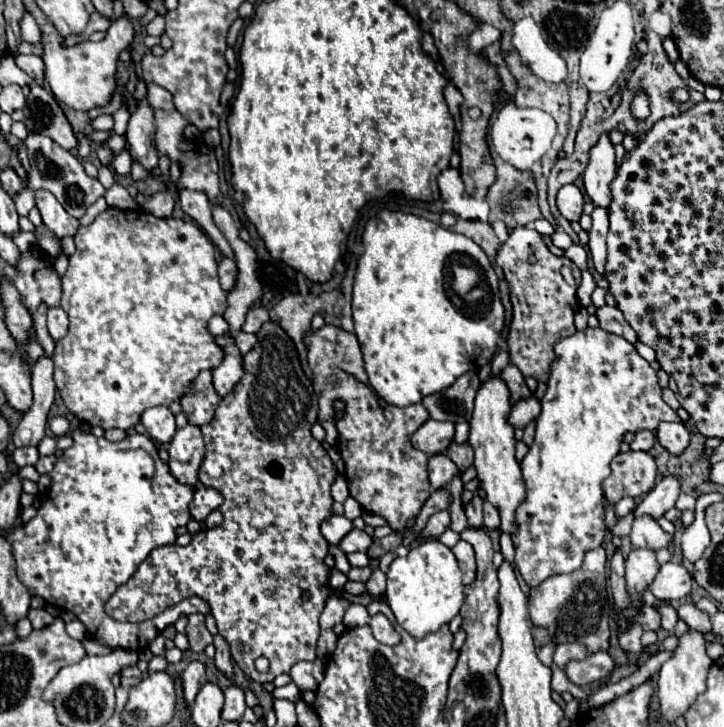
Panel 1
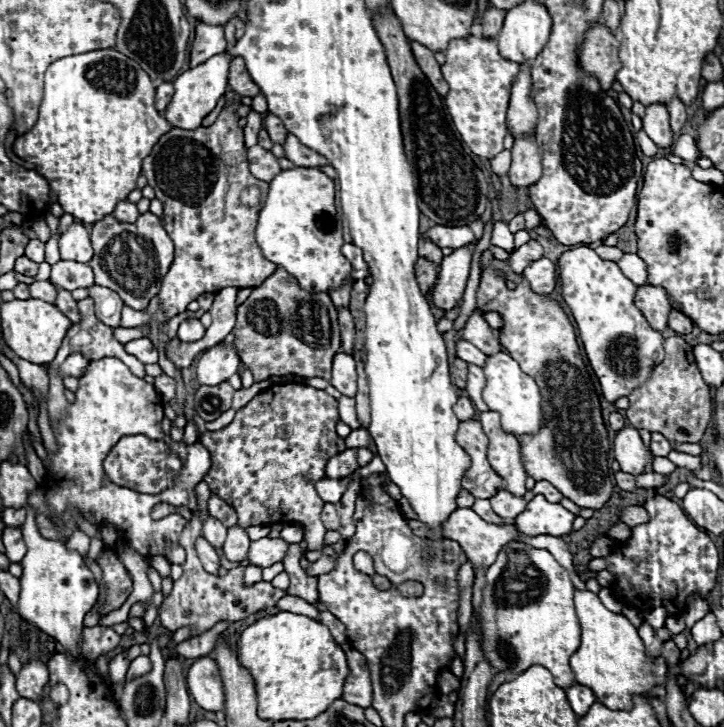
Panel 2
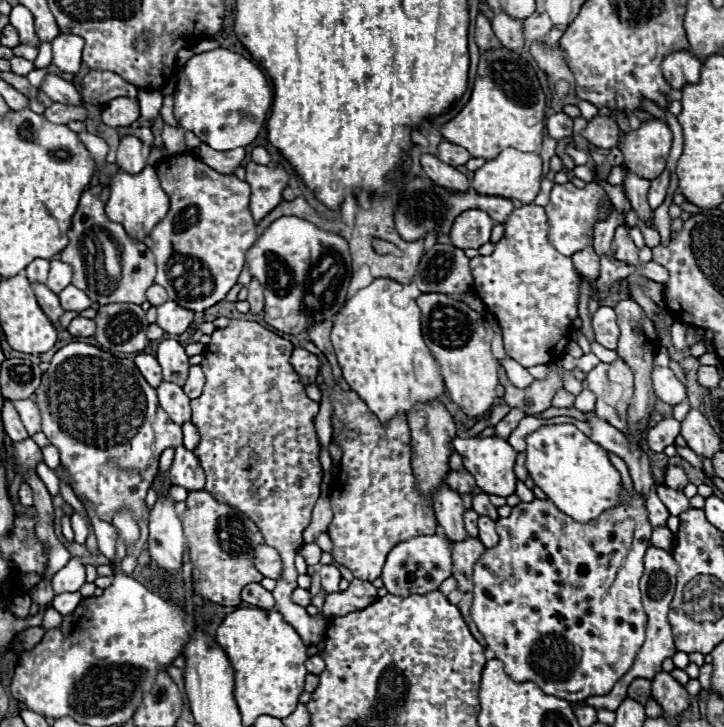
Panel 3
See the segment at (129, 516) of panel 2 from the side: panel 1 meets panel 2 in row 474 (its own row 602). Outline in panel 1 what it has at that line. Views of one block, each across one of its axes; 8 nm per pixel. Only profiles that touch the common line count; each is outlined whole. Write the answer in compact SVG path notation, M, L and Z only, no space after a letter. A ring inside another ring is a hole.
M74 430L72 438L74 446L64 450L64 456L58 458L54 470L50 472L52 486L48 500L38 508L38 514L30 522L26 522L24 526L16 526L6 536L12 542L16 572L32 596L40 596L48 604L60 606L76 614L76 618L88 628L88 632L106 646L142 650L150 644L152 638L156 638L158 630L162 632L164 626L176 624L180 616L210 612L208 604L200 598L186 598L184 602L168 608L160 618L144 622L116 622L104 612L104 604L108 602L108 598L116 592L118 586L122 586L122 582L126 582L138 570L138 564L144 562L154 548L176 542L176 530L180 526L186 526L190 520L188 506L192 502L194 490L186 484L180 484L170 474L168 466L158 458L154 442L142 434L132 434L122 442L110 442L106 438L96 438L94 434ZM122 446L142 448L124 450Z

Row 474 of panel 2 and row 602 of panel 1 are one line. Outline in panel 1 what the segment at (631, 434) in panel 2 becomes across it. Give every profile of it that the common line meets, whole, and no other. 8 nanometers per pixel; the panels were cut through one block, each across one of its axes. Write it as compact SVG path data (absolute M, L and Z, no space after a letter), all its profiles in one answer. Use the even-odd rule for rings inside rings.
M636 548L628 554L628 558L626 558L626 586L628 586L628 594L634 602L634 606L638 606L640 594L654 580L658 568L660 566L656 562L656 552L654 550Z

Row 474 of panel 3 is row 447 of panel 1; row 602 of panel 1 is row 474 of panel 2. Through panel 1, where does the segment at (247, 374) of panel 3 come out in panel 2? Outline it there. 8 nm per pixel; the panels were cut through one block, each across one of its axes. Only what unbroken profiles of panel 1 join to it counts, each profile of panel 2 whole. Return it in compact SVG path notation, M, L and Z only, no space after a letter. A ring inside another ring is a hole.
M302 384L270 386L254 400L250 400L242 410L238 410L236 418L226 428L202 434L200 442L210 450L212 456L212 468L204 476L204 480L214 494L218 494L236 510L240 526L248 528L256 524L298 524L304 528L304 540L308 542L308 550L320 552L324 546L326 528L320 522L324 502L316 492L316 482L326 478L326 460L346 448L344 438L336 434L336 422L338 400L328 396L324 390ZM124 436L104 460L104 472L114 484L148 494L158 494L164 488L172 486L180 468L182 460L174 452L170 452L170 448L164 442L150 440L146 436Z

